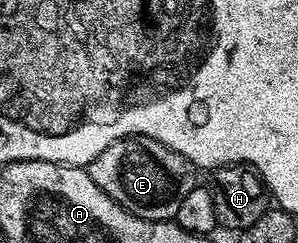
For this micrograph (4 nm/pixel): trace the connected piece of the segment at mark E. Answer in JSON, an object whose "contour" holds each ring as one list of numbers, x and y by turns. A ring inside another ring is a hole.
{"contour":[[126,136,124,140,113,142,113,146,101,150,101,154,97,154,97,158,93,158,93,162,86,165,85,170,93,178,93,182,97,182,97,186,101,186,105,194,109,194,111,200,117,201,128,212,140,216,142,220,174,221,177,209,181,206,181,198,197,186,195,165,189,163,181,154,177,154,177,150,169,150,169,146,148,136]]}

